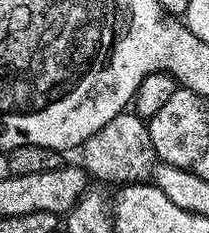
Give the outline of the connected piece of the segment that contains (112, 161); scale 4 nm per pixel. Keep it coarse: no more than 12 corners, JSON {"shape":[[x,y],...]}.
{"shape":[[133,111],[108,119],[80,147],[91,178],[146,183],[156,158]]}

